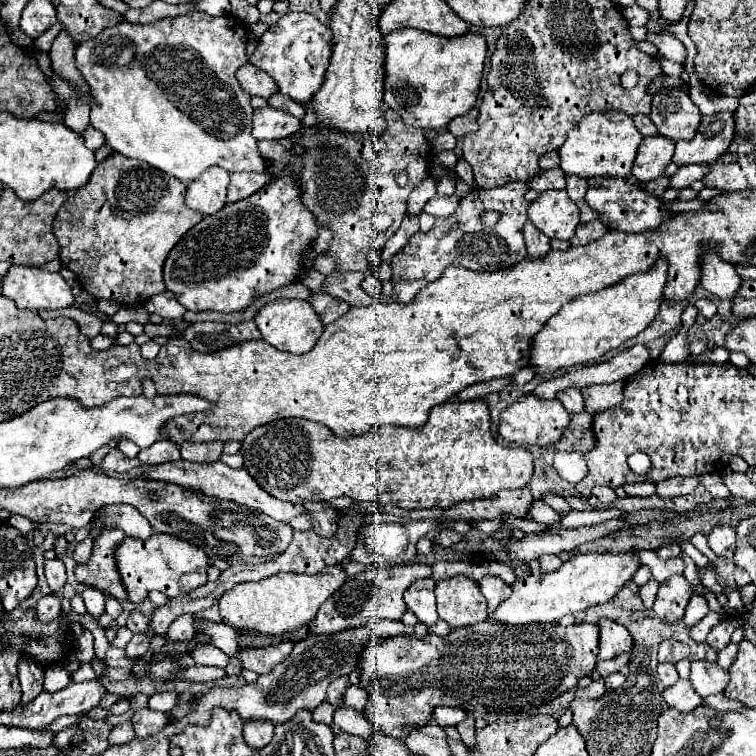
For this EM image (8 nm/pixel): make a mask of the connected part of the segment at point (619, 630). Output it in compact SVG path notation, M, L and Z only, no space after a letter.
M599 619L599 627L599 659L613 659L633 649L633 637L623 625L611 619Z

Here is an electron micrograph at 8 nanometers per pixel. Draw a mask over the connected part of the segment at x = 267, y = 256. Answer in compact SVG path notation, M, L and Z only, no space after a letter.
M277 177L273 183L265 185L257 195L243 199L241 203L225 205L215 215L203 217L193 229L189 229L181 241L171 249L163 265L165 287L175 293L177 301L189 311L215 309L223 313L233 313L245 309L255 297L269 293L277 287L295 281L295 273L303 269L301 251L311 245L317 237L317 223L307 207L301 203L297 193L297 183L291 177Z

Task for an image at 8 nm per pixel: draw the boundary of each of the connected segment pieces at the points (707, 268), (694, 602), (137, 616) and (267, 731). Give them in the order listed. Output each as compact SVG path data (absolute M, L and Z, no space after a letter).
M705 255L703 271L701 271L701 285L713 297L721 301L733 301L733 297L743 285L743 279L737 275L731 263L719 261L717 255Z
M693 593L691 595L691 601L689 601L689 607L687 607L687 613L685 613L685 623L687 627L693 627L695 623L699 623L705 615L709 613L709 605L707 605L707 599L703 595L697 595Z
M133 611L133 613L129 613L129 621L127 621L127 625L129 625L129 629L131 629L133 633L147 631L147 623L149 623L149 619L147 619L141 611Z
M245 721L245 727L243 727L243 737L247 741L249 747L253 749L261 749L265 747L271 737L273 737L273 723L265 723L265 721Z

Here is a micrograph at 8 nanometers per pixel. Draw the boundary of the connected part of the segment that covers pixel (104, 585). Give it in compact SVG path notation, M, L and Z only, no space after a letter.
M121 531L101 533L93 541L93 557L87 565L77 565L77 579L91 587L97 587L105 593L111 593L117 599L127 599L121 573L117 569L117 547L121 545Z

